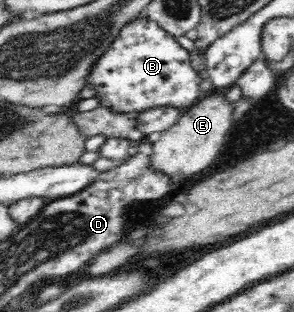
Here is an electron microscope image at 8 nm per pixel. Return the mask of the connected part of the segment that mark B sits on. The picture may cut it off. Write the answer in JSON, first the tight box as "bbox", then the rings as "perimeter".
{"bbox":[88,18,204,112],"perimeter":[[[147,18],[133,20],[121,28],[121,34],[99,59],[93,72],[88,76],[88,84],[99,95],[101,104],[111,105],[121,112],[144,111],[161,105],[173,105],[184,110],[200,100],[204,95],[199,91],[201,79],[191,67],[190,52],[182,48],[175,37],[165,32],[159,25]]]}

